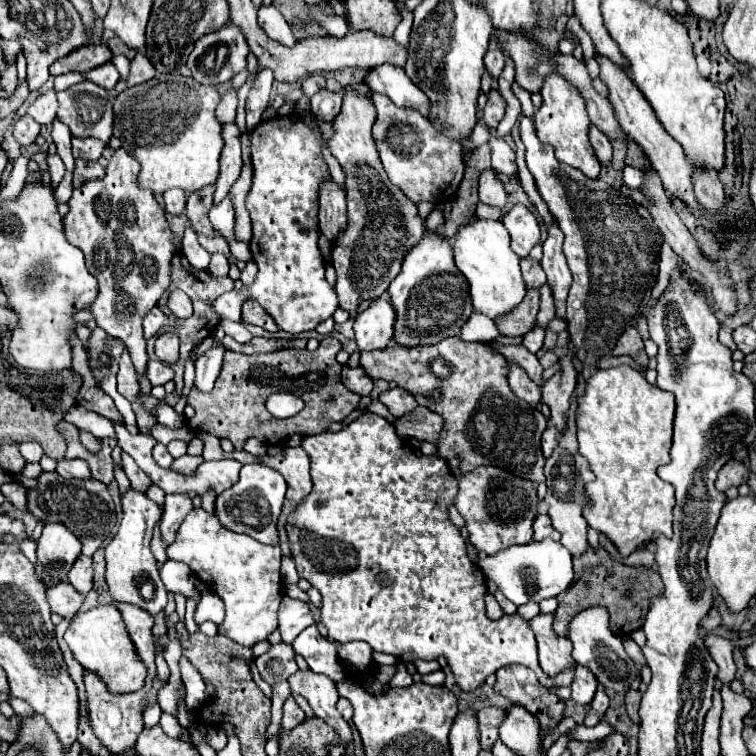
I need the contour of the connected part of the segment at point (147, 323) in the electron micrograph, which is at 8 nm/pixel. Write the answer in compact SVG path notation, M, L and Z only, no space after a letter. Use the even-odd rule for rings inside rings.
M154 306L154 310L150 310L150 314L146 314L144 320L144 338L152 338L154 334L158 334L158 330L168 324L168 318L162 314L162 310L158 306Z

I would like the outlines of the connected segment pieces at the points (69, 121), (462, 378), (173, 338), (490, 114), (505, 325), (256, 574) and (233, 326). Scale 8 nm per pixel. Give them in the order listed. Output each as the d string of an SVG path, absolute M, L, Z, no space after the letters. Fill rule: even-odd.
M84 80L64 92L56 92L58 94L58 120L64 122L70 130L72 136L76 138L98 138L102 142L108 144L110 136L112 136L112 102L110 102L110 94L108 90L94 86L92 82Z
M460 336L446 338L434 346L406 348L390 344L386 350L360 352L360 366L364 366L372 378L394 380L410 392L420 406L444 418L438 452L442 458L458 458L460 472L470 472L478 466L498 466L534 484L544 482L546 458L540 450L540 436L548 420L510 390L508 362L504 356L492 352L488 344L464 342ZM438 356L452 368L446 378L438 378L430 370L430 362Z
M164 332L156 338L156 344L154 344L154 352L156 356L170 364L170 362L176 362L178 360L178 336L174 332Z
M492 88L488 92L488 104L484 108L484 116L482 118L484 118L484 122L490 128L496 128L498 122L502 120L502 116L504 116L504 112L506 112L506 100L502 98L502 94L500 94L498 88Z
M530 288L526 298L518 308L514 308L510 314L506 314L498 324L498 330L506 336L524 336L534 328L534 318L538 314L540 304L540 292L538 288Z
M194 508L182 522L174 544L168 546L168 558L184 562L192 574L208 586L208 590L222 598L226 604L226 618L218 626L222 636L252 648L278 628L276 614L282 600L282 552L278 546L268 546L250 536L226 530L214 514Z
M222 322L220 324L224 328L224 332L228 336L232 336L236 342L250 342L252 340L252 334L246 330L246 326L242 322Z

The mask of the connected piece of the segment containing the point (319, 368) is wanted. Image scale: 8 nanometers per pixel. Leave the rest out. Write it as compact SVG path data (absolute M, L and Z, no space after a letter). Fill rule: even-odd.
M324 336L316 352L284 348L270 354L246 356L226 350L220 376L212 392L202 394L192 388L188 394L188 404L196 410L196 416L188 422L188 428L196 434L206 432L216 438L228 438L236 450L244 448L248 438L258 438L266 446L282 444L294 432L302 434L320 434L332 422L342 422L360 402L360 396L346 390L340 382L342 366L336 362L336 354L342 350L342 344L334 336ZM288 390L304 400L302 412L292 418L276 420L266 410L264 402L272 392Z

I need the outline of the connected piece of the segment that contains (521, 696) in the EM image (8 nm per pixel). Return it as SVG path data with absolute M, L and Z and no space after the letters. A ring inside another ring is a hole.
M512 664L500 668L496 672L494 690L534 714L542 724L542 736L546 736L548 730L562 720L564 702L540 686L536 674L526 666Z

